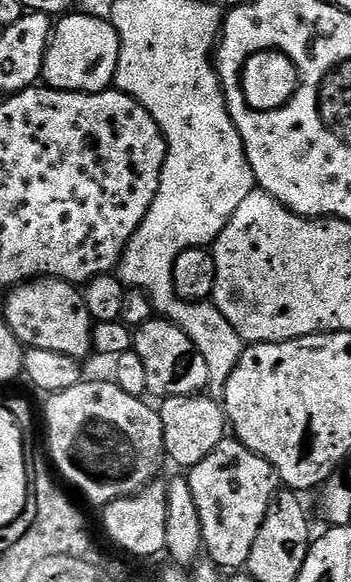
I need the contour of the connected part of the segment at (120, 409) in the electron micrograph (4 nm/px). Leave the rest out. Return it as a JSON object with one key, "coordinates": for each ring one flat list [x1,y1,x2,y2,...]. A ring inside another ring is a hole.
{"coordinates":[[83,379,75,387,67,387,67,391,59,391,52,394,48,398,49,401,45,405,45,421,43,417,43,425,49,428,49,453,53,456,52,464,57,464,56,472,66,477,87,500,93,505,104,507,111,504,113,501,118,501,124,497,134,497,135,494,140,493,147,485,154,484,158,480,157,472,161,469,161,464,166,464,167,458,165,455,165,444,163,443,163,423,161,422,160,412,156,408,153,409,148,405,148,400,136,397,135,395,127,395,127,391,123,391,119,386,113,384,112,380,105,379,105,381,89,381]]}

